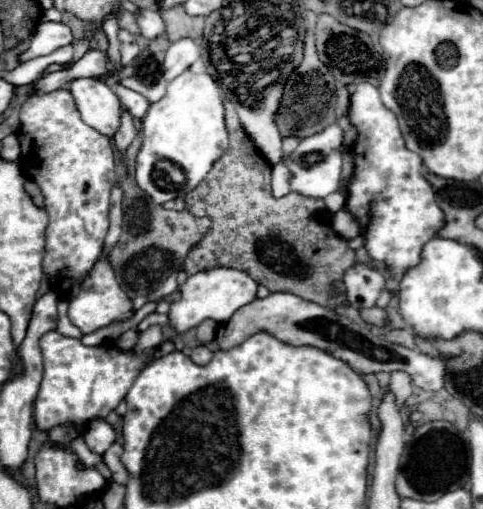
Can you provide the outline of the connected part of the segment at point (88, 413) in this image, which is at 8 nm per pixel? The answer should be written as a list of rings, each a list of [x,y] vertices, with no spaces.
[[[58,331],[46,333],[40,339],[40,349],[44,355],[44,379],[40,383],[40,391],[36,397],[34,419],[36,419],[36,427],[42,431],[48,431],[66,421],[74,421],[78,427],[86,427],[88,421],[92,421],[94,417],[106,417],[124,399],[126,391],[132,387],[144,363],[150,361],[152,357],[152,351],[148,351],[146,355],[134,355],[134,353],[122,353],[116,347],[106,347],[106,345],[86,347],[80,343],[80,339],[64,337]]]

